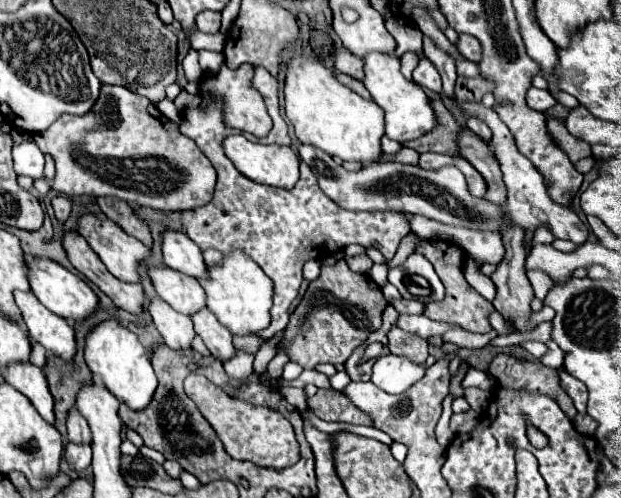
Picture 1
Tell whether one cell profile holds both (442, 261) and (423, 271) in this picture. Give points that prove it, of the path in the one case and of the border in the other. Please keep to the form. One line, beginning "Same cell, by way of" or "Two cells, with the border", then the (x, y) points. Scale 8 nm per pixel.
Two cells, with the border (414, 252), (424, 255), (433, 264), (446, 291), (443, 300), (424, 304)

